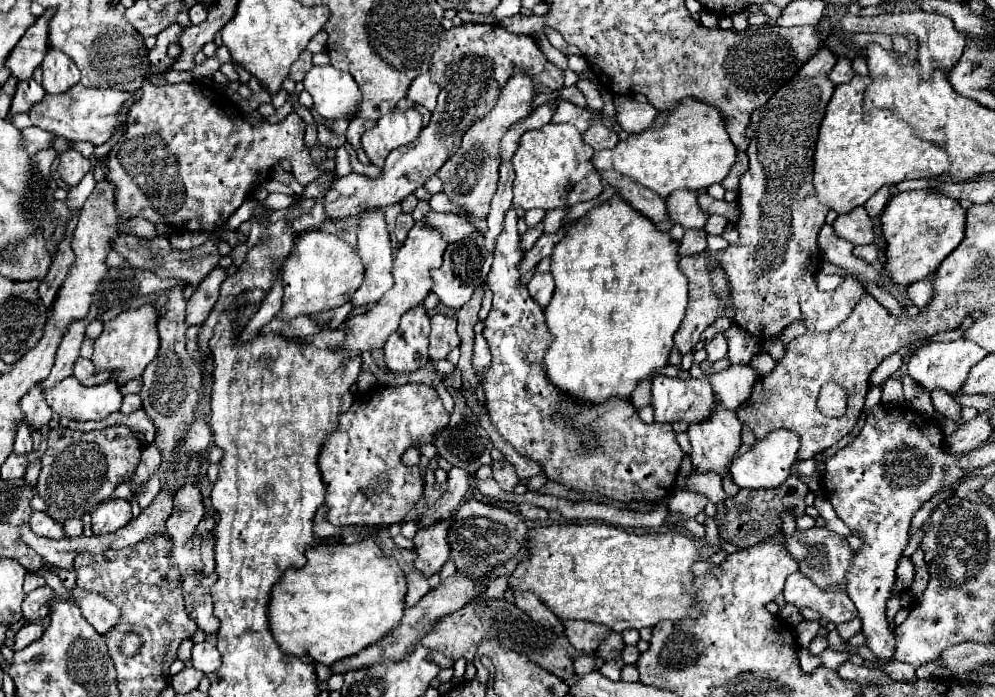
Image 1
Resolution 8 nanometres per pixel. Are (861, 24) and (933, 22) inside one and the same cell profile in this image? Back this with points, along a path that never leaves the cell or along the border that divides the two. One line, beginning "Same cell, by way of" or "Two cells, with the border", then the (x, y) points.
Same cell, by way of (928, 19)

